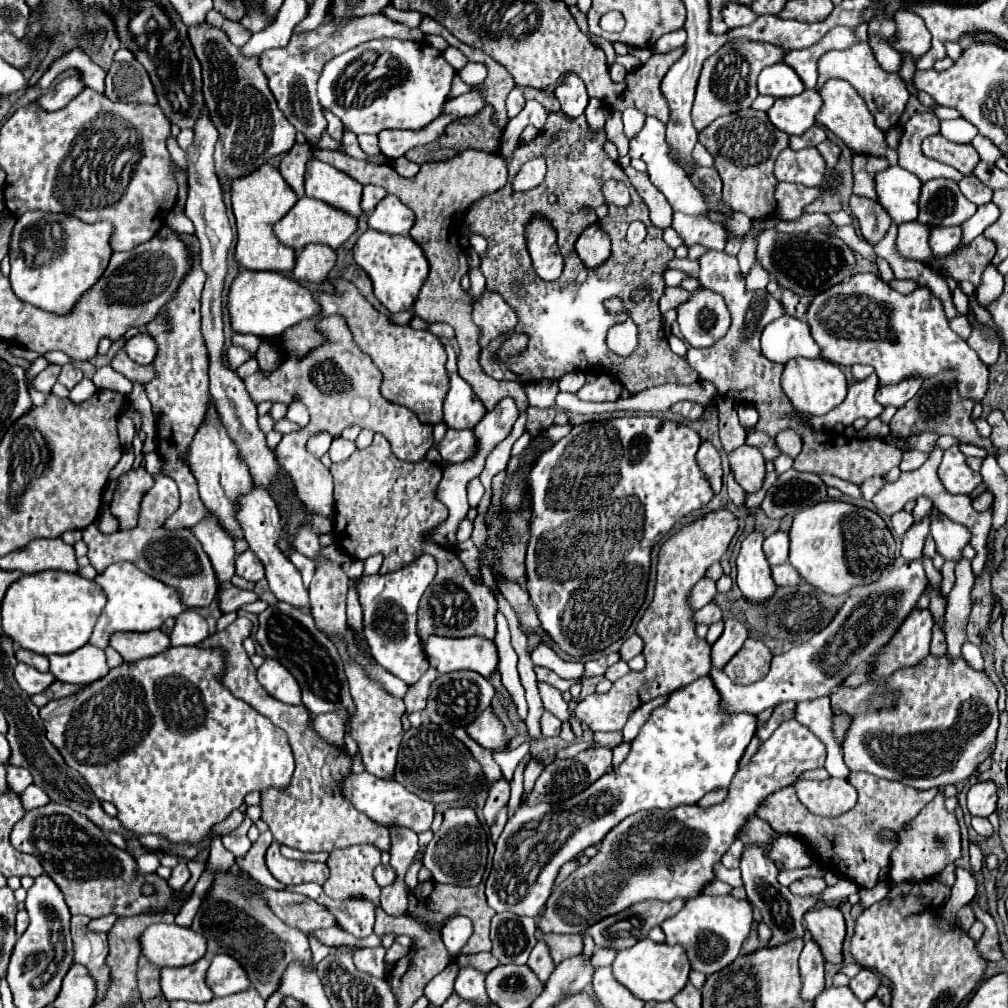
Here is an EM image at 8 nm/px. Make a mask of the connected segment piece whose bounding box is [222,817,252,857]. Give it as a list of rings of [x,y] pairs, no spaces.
[[[246,817],[246,821],[238,827],[238,829],[234,829],[232,833],[228,833],[228,835],[224,835],[222,837],[222,843],[224,843],[224,847],[228,849],[228,851],[232,851],[234,853],[234,857],[242,857],[248,849],[250,849],[250,839],[246,837],[246,833],[248,833],[248,827],[250,827],[250,819]]]

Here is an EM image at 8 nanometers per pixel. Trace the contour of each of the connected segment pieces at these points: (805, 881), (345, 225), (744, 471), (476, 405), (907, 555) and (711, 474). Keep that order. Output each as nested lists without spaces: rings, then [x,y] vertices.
[[[802,877],[800,881],[790,885],[790,891],[798,897],[818,897],[826,889],[824,879],[814,879],[814,877]]]
[[[310,197],[298,199],[296,205],[274,225],[274,235],[278,237],[278,241],[296,251],[300,251],[302,247],[306,247],[310,243],[322,243],[332,249],[338,249],[354,231],[356,231],[354,217],[344,215],[342,211],[338,211],[318,199],[310,199]]]
[[[742,445],[736,451],[728,453],[730,469],[734,473],[736,483],[744,491],[758,491],[764,479],[764,459],[756,447]]]
[[[450,375],[450,391],[444,399],[444,423],[452,429],[474,429],[486,415],[484,403],[458,375]]]
[[[924,517],[920,523],[916,523],[916,525],[912,525],[910,529],[908,529],[908,533],[904,535],[904,541],[902,541],[902,557],[906,559],[906,561],[916,561],[916,559],[920,559],[922,557],[922,547],[924,547],[924,539],[926,539],[926,535],[928,535],[928,531],[930,531],[930,521],[928,521],[928,517]]]
[[[702,443],[698,453],[696,453],[696,463],[700,471],[704,473],[706,481],[710,483],[710,489],[714,491],[714,495],[718,495],[722,488],[722,466],[721,456],[714,449],[712,443]]]

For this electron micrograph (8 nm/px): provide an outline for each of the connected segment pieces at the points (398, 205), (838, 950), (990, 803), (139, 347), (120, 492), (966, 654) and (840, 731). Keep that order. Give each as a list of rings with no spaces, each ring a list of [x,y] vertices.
[[[386,195],[372,211],[368,225],[382,233],[406,235],[414,225],[414,213],[396,195]]]
[[[826,905],[820,909],[806,911],[804,927],[810,931],[812,941],[818,943],[826,961],[842,961],[842,941],[846,935],[846,925],[842,913],[836,907]]]
[[[992,781],[976,783],[970,787],[968,811],[972,817],[990,817],[996,811],[996,785]]]
[[[138,333],[136,337],[132,337],[124,343],[124,351],[132,361],[136,361],[140,365],[150,365],[154,359],[154,353],[156,353],[156,345],[148,333]]]
[[[144,467],[130,469],[118,477],[110,511],[118,517],[120,529],[134,529],[137,526],[140,501],[153,485],[154,478]]]
[[[966,641],[962,645],[962,659],[972,667],[972,669],[982,669],[982,655],[980,649],[976,645],[972,645],[970,641]]]
[[[845,712],[833,714],[833,732],[840,746],[842,746],[844,737],[851,723],[851,717]]]

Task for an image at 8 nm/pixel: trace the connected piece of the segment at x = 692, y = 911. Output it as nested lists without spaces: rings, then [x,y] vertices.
[[[702,895],[698,901],[686,901],[684,907],[660,927],[666,935],[666,943],[680,943],[684,947],[692,971],[700,971],[708,977],[728,967],[740,955],[740,945],[752,929],[752,907],[746,899],[734,899],[730,895]]]

